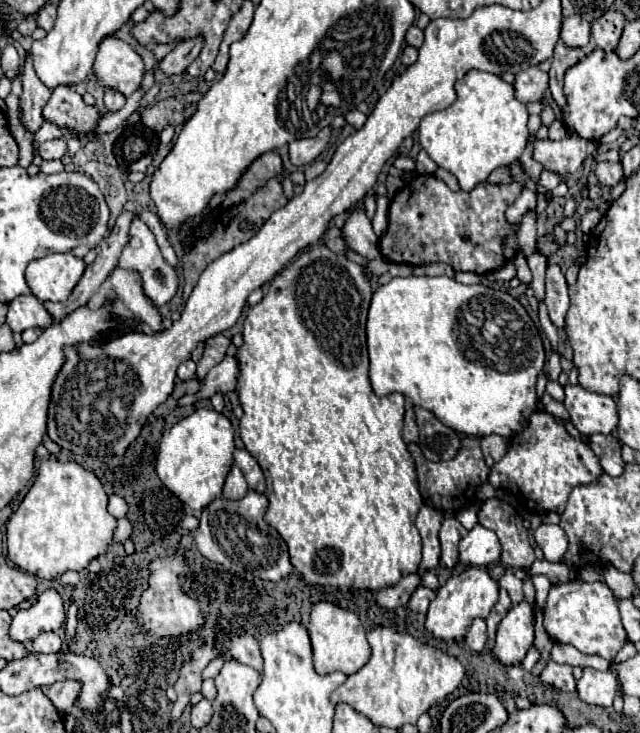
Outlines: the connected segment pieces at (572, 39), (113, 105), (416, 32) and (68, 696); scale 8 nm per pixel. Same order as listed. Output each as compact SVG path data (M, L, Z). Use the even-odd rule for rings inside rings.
M570 15L562 21L562 33L560 33L560 39L566 43L566 45L572 45L572 47L584 47L590 43L590 23L586 19L582 19L580 15Z
M106 89L106 93L104 93L104 103L106 103L108 111L118 111L118 109L122 109L122 105L126 103L126 97L124 97L120 91L116 91L116 89Z
M412 25L408 29L408 33L406 33L406 43L412 45L412 47L416 47L416 49L420 49L420 45L424 43L424 33L416 25Z
M72 681L56 683L46 689L46 697L52 701L60 715L68 715L76 701L76 685L72 685Z

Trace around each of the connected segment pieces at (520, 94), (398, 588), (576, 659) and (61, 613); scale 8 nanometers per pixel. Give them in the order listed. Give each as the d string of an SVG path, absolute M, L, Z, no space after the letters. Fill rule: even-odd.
M528 67L526 71L516 75L514 91L516 99L522 103L540 101L546 89L548 89L548 73L540 71L538 67Z
M406 575L396 585L388 585L388 587L378 589L376 591L376 603L382 609L404 607L418 585L420 585L420 577L418 575Z
M556 643L550 651L550 657L556 661L556 663L568 663L572 667L592 667L592 669L598 669L598 671L606 671L610 661L602 659L602 657L596 657L596 655L586 655L582 651L578 651L574 645L564 645L564 643Z
M46 589L36 597L28 611L16 613L10 625L10 639L18 643L34 641L42 631L58 631L66 619L64 603L58 591Z

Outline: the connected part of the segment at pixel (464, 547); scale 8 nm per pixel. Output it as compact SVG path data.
M476 525L472 531L468 531L466 537L462 537L458 551L460 551L458 557L460 567L466 565L486 567L500 559L498 537L490 529L484 529L482 525Z

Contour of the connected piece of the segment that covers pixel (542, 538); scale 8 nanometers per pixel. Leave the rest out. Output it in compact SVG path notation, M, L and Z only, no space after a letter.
M540 525L534 531L534 541L536 545L544 551L544 557L548 561L560 561L560 557L568 549L568 537L560 529L560 525Z

